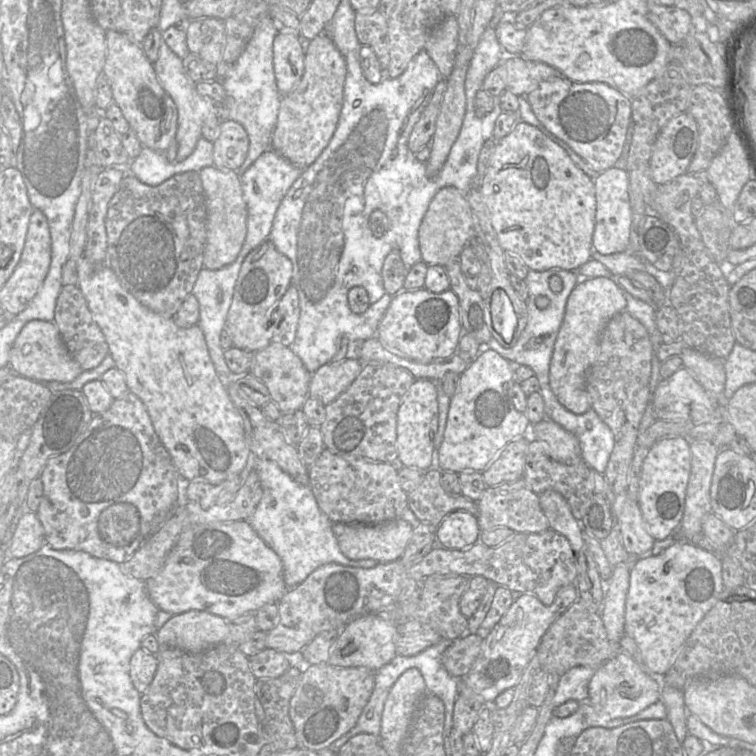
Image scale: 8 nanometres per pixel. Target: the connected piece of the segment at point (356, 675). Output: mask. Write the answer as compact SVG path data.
M325 663L310 665L301 673L289 700L297 747L318 752L349 731L371 694L374 672L365 667L335 667Z

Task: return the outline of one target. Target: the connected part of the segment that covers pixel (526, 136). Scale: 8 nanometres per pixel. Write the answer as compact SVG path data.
M519 122L507 136L496 140L487 171L479 179L479 189L500 247L519 257L529 270L559 268L576 272L591 259L595 251L592 246L596 214L594 180L538 128Z

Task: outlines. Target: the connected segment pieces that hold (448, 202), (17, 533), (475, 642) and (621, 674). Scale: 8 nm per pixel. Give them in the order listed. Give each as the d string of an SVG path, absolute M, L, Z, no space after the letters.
M452 186L440 189L432 198L419 227L421 261L427 265L445 266L449 261L458 259L460 252L469 245L472 237L472 214L466 194Z
M26 510L9 541L8 557L26 557L39 550L44 543L44 530L36 513Z
M470 633L454 640L442 654L442 665L447 672L461 680L474 664L481 649L482 641L480 636Z
M620 651L595 670L588 684L589 703L610 719L633 716L660 700L662 678L646 674L631 656Z

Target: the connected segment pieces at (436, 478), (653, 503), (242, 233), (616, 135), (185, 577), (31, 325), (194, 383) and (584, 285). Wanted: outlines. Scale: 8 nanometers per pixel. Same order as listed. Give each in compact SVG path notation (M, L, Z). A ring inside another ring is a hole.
M441 469L423 471L421 484L407 494L408 508L423 523L437 527L444 517L456 510L477 516L477 501L463 495L450 495L441 485Z
M687 437L662 439L648 450L642 465L637 503L647 531L654 539L664 540L680 527L690 472L691 450Z
M209 166L200 170L199 176L207 209L203 267L208 270L219 270L232 264L243 246L247 232L247 207L243 199L240 177L236 171Z
M563 75L541 82L526 95L531 109L541 124L557 138L565 142L595 172L601 173L614 167L622 154L627 130L631 123L631 101L618 90L602 82L577 83Z
M246 520L214 522L186 528L158 574L146 580L146 587L150 599L159 610L172 615L190 610L205 611L225 620L255 613L265 604L277 604L289 590L284 581L281 559Z
M28 322L15 339L9 355L12 371L36 382L71 382L82 373L82 368L69 354L54 322Z
M83 256L77 263L77 276L77 287L105 337L115 368L124 375L128 391L144 404L154 430L171 456L183 483L202 481L217 485L236 475L244 478L251 467L251 452L242 418L215 370L200 327L180 328L174 319L140 304L123 288L107 263L95 264Z
M605 277L580 281L570 293L549 369L551 390L568 411L582 414L591 408L586 390L587 372L596 360L603 329L615 315L625 311L626 306L627 301L622 288Z

